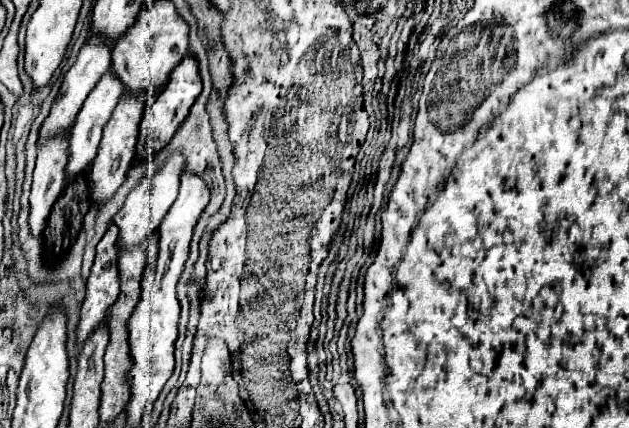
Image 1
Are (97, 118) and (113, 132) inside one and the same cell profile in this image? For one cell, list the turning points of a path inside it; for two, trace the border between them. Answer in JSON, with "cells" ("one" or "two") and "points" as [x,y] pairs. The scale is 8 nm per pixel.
{"cells":"two","points":[[88,169],[96,158],[98,147],[102,140],[103,129],[125,92]]}

